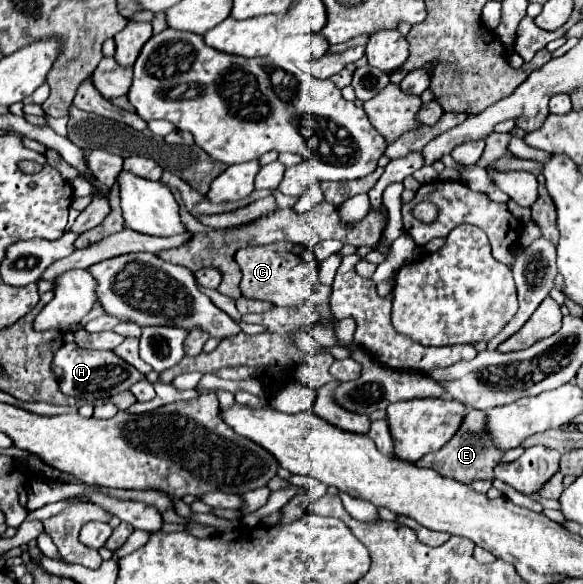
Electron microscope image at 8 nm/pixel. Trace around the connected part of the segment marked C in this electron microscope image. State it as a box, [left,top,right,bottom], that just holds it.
[236,241,338,327]

